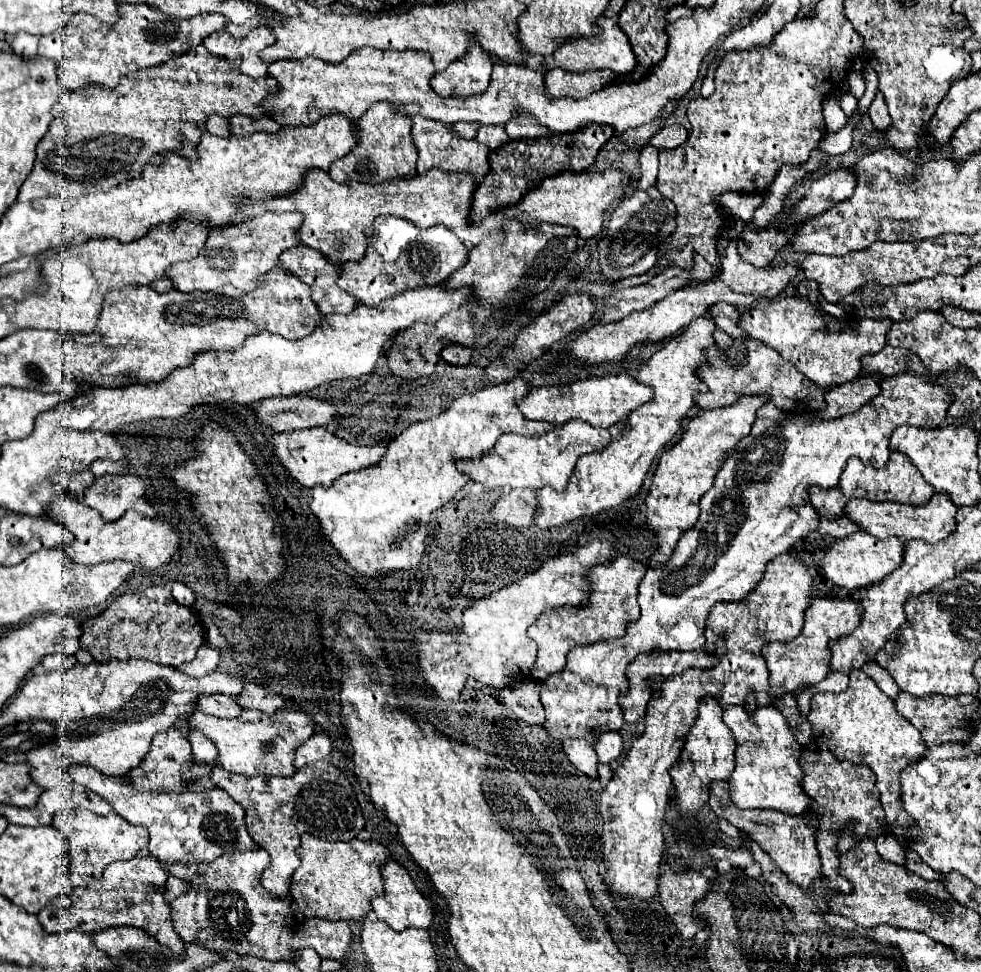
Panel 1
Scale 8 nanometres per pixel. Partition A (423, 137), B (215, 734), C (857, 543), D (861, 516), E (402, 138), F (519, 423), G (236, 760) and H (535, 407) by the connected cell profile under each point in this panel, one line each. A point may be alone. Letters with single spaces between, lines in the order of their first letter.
A
B G
C
D
E
F
H

